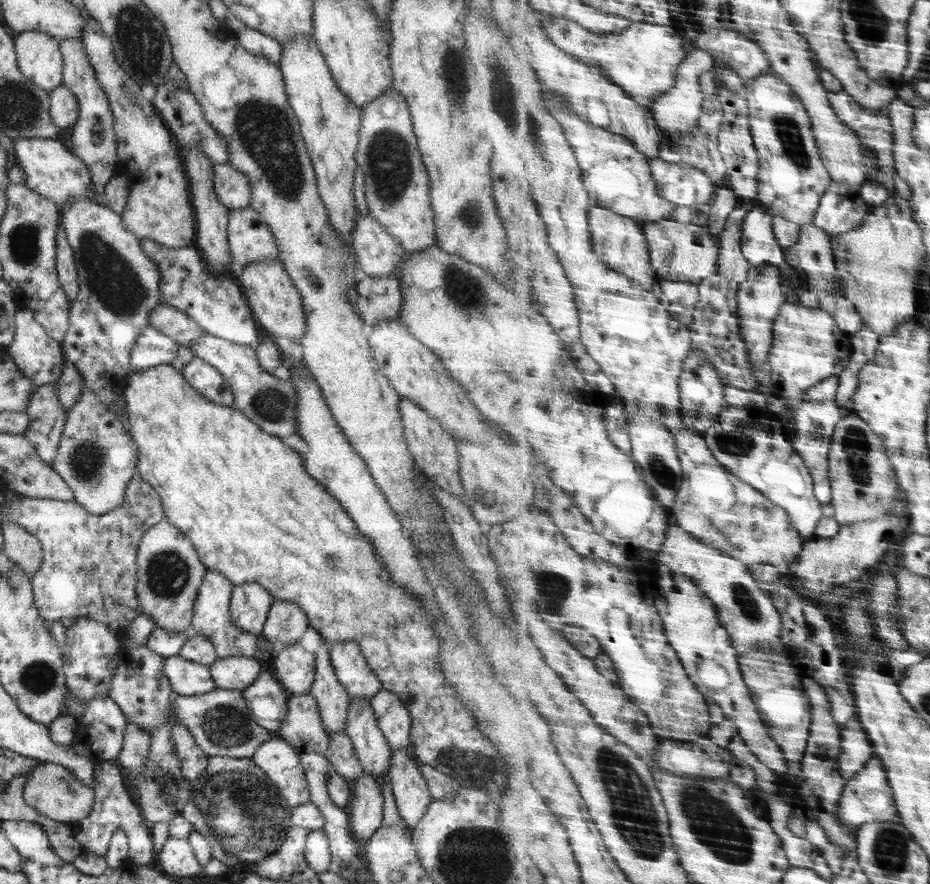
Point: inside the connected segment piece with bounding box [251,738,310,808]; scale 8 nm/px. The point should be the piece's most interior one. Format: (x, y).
(276, 758)

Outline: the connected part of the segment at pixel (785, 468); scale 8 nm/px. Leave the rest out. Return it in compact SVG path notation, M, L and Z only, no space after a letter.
M732 406L723 412L720 416L720 424L708 430L706 436L708 436L708 444L712 452L716 452L716 458L724 466L728 466L730 472L734 472L738 478L766 494L768 499L772 499L772 502L778 506L784 507L791 516L791 523L801 532L803 538L808 538L808 543L816 537L820 521L825 517L824 503L815 494L815 480L807 461L797 451L794 443L789 440L786 428L779 416L773 417L764 409Z

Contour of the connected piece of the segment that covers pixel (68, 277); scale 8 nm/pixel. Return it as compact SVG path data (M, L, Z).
M61 224L57 225L57 255L56 270L60 288L68 297L69 304L75 302L79 293L78 273L76 270L74 251L70 243L65 239L65 230Z

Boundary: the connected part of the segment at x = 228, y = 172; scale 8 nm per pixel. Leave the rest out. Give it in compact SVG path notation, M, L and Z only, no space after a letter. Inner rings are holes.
M215 164L213 175L213 187L217 199L226 208L241 209L249 206L251 186L245 174L230 164Z

